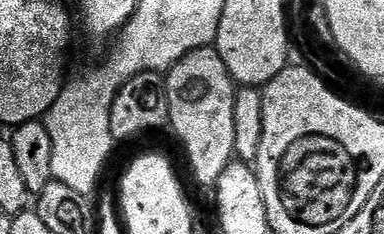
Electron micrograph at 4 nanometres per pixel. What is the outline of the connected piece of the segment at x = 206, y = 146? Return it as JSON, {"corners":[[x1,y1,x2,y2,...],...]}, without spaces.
{"corners":[[216,46,200,47,170,67,165,75,168,126,173,127,193,175,209,189,216,188,223,169,235,159,235,101,238,88,233,82,223,57,219,57]]}

